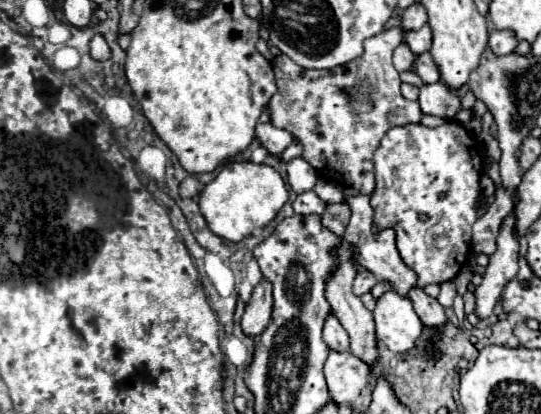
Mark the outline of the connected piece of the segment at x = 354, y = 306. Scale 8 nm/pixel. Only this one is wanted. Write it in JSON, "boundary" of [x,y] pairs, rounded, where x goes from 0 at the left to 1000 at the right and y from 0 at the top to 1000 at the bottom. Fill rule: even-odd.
{"boundary":[[[638,594],[627,599],[627,662],[619,662],[619,671],[612,671],[612,691],[604,691],[604,725],[612,729],[612,754],[627,768],[627,778],[634,778],[638,797],[645,802],[649,850],[664,855],[664,865],[671,865],[678,879],[689,879],[697,870],[693,778],[689,778],[689,758],[667,734],[664,715],[656,715],[649,705],[652,671],[656,671],[656,643],[652,643],[652,623],[649,618],[652,618],[649,599],[638,599]]]}

